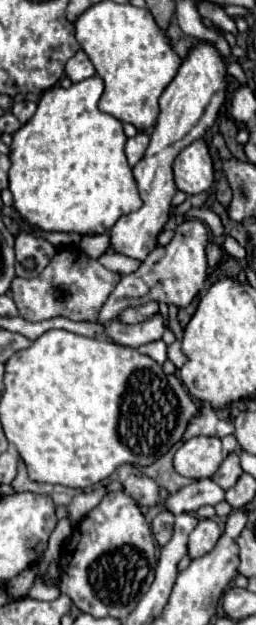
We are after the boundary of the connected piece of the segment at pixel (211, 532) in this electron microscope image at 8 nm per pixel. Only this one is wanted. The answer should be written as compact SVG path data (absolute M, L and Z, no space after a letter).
M199 519L197 527L189 535L191 559L197 559L197 557L203 557L205 553L209 553L215 547L219 537L221 537L221 529L217 527L217 523L213 519Z

